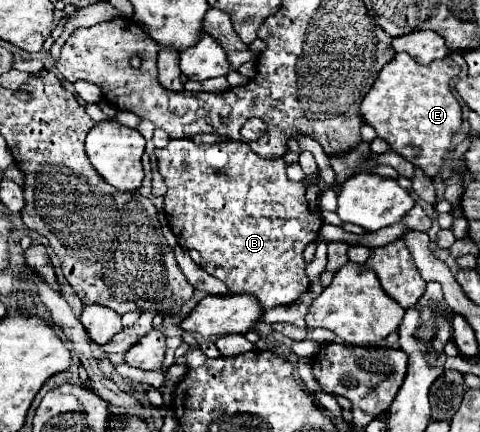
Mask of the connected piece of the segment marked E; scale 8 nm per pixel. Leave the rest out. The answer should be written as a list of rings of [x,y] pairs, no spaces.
[[[400,52],[378,72],[378,78],[360,104],[362,120],[376,130],[378,138],[388,142],[396,154],[408,158],[428,178],[438,174],[452,134],[462,124],[460,104],[450,90],[450,80],[458,72],[460,68],[448,56],[420,66],[408,54]]]

